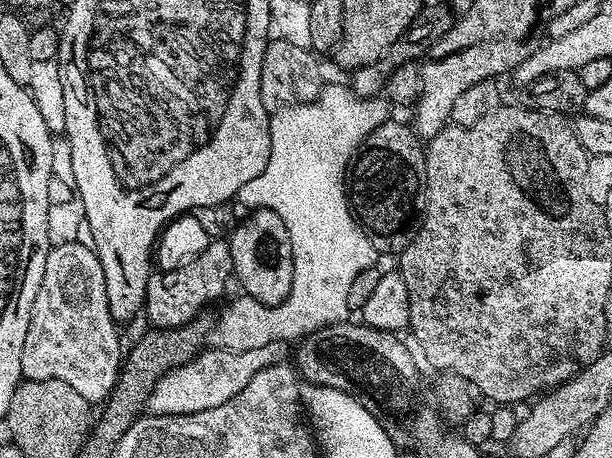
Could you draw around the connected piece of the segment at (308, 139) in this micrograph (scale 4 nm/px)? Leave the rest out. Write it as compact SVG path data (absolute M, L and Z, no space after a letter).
M345 83L330 84L323 87L317 100L309 104L291 104L277 109L270 118L270 157L268 166L252 182L248 182L238 191L237 203L242 203L246 210L267 208L276 210L284 226L288 226L288 238L292 242L292 290L288 298L279 304L263 307L257 316L250 312L246 316L245 299L234 300L222 312L222 317L211 327L208 337L209 347L227 348L228 350L256 350L256 346L268 346L268 342L301 341L309 332L327 328L333 324L341 324L351 315L348 306L348 289L352 286L356 274L375 267L379 263L380 254L366 237L366 232L354 219L350 211L348 195L348 169L358 154L368 134L376 130L376 126L386 123L391 115L391 105L382 98L357 96Z

